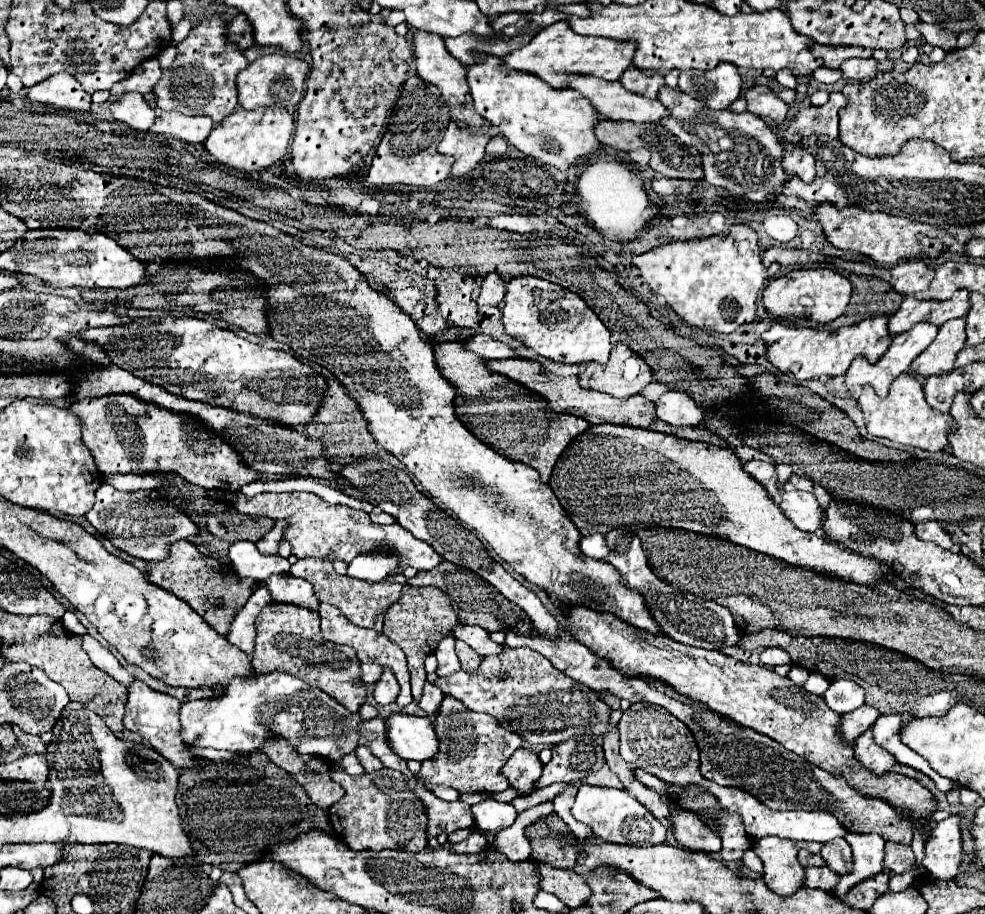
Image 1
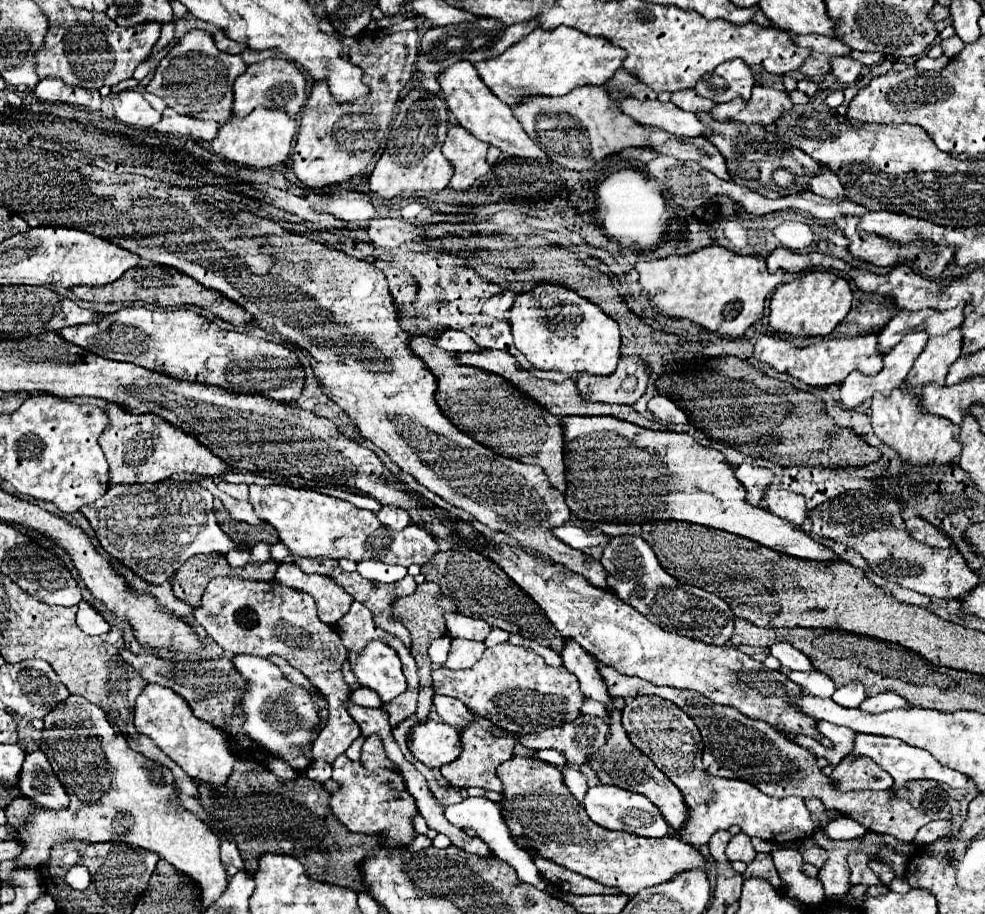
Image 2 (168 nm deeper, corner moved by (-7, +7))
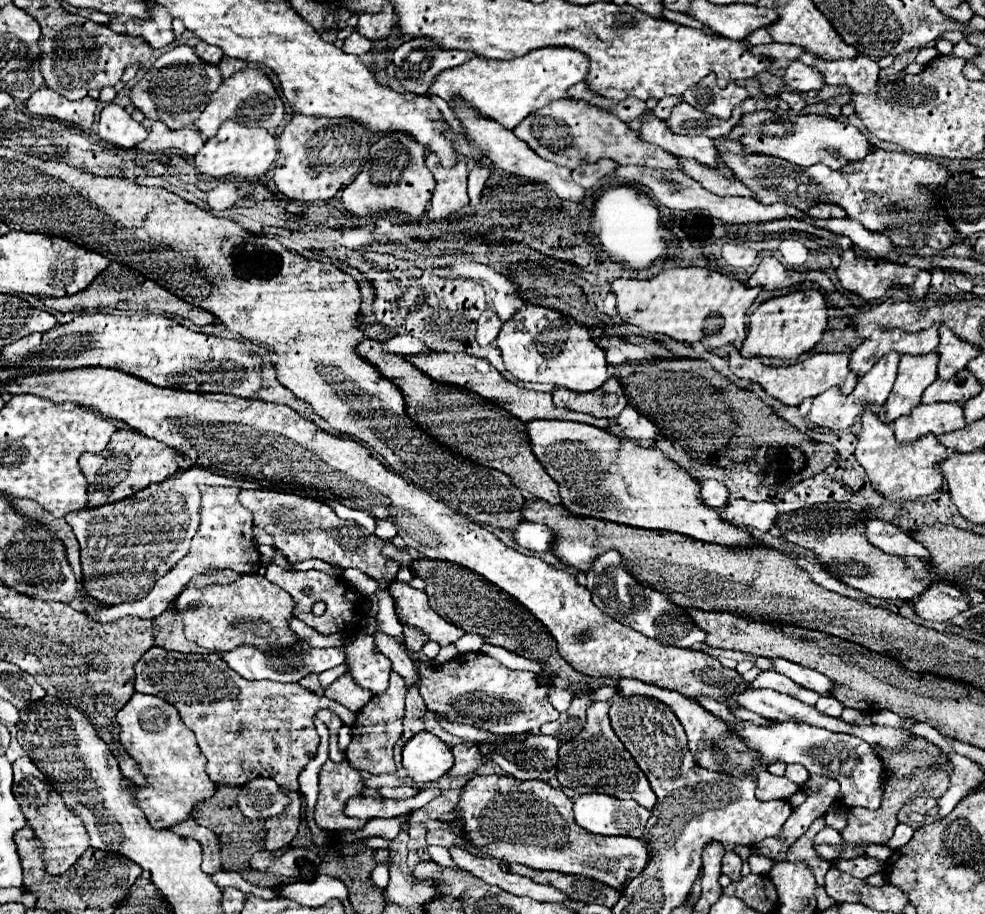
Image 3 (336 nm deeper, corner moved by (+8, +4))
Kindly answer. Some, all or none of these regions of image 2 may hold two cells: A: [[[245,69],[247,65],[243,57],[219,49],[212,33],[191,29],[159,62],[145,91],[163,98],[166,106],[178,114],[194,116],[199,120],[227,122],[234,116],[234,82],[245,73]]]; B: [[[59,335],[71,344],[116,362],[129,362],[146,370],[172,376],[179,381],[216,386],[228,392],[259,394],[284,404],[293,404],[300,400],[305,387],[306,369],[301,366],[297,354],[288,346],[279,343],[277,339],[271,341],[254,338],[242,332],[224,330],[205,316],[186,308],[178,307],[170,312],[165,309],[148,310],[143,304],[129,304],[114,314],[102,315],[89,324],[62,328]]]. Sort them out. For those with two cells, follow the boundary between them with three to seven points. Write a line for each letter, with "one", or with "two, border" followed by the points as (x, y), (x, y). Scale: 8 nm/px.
A: one
B: one

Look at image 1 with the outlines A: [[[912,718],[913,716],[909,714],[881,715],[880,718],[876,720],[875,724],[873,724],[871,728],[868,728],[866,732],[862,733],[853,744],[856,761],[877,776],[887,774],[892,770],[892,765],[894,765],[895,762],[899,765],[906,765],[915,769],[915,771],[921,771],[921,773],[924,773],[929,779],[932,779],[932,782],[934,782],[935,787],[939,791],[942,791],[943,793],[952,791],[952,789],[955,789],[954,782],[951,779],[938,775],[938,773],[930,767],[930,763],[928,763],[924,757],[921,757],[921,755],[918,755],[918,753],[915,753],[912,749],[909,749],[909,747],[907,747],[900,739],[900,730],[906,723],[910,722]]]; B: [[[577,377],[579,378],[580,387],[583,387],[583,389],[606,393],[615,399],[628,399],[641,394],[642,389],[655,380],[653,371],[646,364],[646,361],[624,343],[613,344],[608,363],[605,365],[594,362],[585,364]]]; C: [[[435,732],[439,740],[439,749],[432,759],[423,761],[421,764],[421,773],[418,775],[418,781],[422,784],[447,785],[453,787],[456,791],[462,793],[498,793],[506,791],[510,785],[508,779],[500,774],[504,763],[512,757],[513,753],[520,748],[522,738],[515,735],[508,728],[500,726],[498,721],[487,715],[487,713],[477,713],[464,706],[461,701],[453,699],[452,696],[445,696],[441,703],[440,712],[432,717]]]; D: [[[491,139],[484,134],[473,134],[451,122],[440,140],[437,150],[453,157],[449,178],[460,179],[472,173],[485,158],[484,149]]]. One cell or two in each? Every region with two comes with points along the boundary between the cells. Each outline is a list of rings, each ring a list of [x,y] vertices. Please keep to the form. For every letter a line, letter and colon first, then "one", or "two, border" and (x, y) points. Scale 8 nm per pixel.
A: two, border (871, 728), (871, 737), (895, 761)
B: one
C: one
D: one

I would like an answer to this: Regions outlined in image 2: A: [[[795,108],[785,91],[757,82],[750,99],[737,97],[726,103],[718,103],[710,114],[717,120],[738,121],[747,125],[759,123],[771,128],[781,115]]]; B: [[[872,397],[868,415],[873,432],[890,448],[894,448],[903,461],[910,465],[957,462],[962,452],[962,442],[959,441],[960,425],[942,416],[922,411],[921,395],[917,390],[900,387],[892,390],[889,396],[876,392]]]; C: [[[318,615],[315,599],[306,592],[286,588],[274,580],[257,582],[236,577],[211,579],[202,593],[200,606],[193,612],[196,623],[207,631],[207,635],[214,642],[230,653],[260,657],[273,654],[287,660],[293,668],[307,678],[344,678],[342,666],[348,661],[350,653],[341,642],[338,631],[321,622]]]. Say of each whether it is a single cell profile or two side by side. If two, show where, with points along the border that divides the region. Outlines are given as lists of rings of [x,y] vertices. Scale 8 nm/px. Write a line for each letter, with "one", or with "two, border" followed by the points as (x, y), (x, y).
A: one
B: one
C: one

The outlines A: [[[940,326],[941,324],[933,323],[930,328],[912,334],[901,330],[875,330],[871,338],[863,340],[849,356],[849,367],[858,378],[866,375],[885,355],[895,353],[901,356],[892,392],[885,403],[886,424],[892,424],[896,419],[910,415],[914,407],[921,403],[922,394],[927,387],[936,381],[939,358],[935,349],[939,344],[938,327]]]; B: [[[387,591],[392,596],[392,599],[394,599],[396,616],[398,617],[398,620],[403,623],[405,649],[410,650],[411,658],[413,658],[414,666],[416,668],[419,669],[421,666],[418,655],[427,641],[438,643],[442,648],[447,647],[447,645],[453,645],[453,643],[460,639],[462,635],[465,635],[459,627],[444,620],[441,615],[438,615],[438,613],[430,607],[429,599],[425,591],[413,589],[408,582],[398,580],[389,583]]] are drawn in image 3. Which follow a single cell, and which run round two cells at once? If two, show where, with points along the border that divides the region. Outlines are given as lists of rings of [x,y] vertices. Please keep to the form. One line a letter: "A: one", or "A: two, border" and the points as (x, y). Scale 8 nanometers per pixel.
A: two, border (934, 352), (918, 356), (912, 354), (900, 355)
B: two, border (403, 624), (406, 623), (409, 626), (414, 626), (427, 640)

